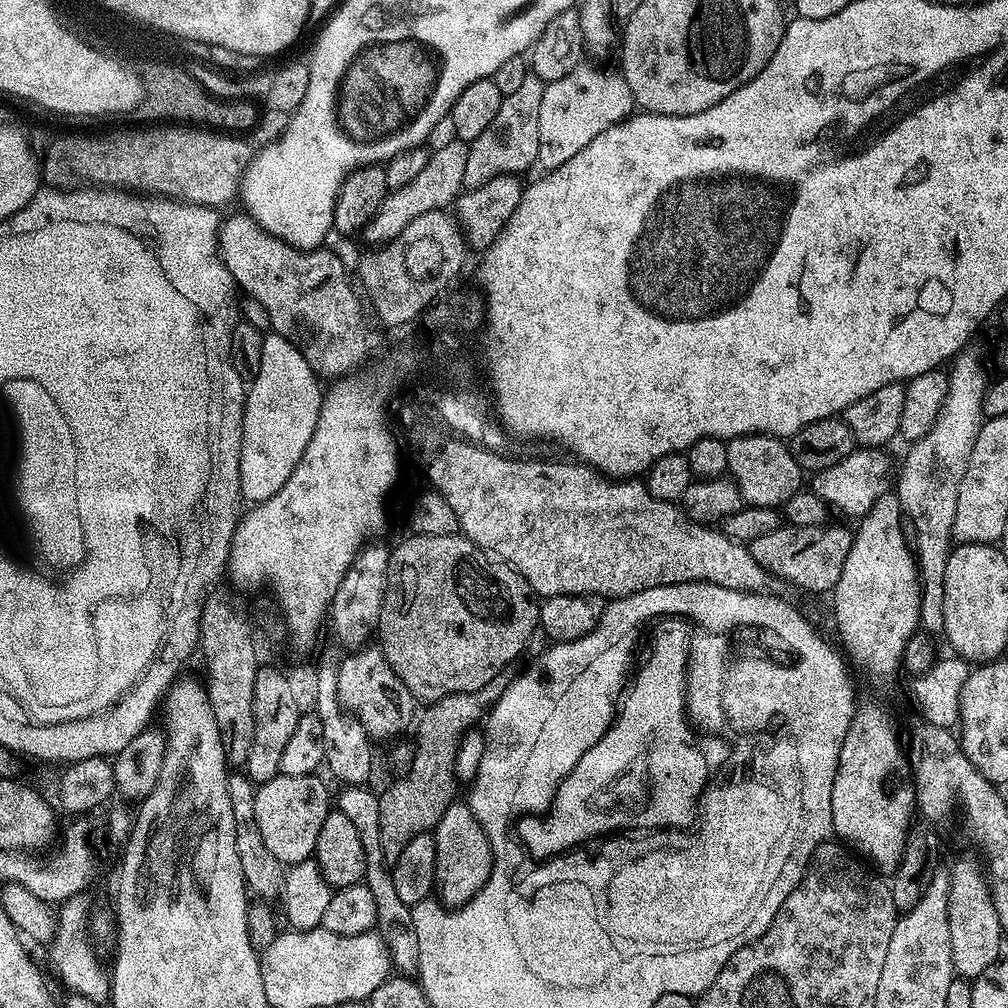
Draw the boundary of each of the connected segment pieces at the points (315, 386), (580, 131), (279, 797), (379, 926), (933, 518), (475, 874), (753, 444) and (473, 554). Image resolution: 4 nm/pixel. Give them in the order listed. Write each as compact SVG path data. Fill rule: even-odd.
M273 332L265 333L258 374L249 383L244 402L239 481L247 503L257 504L272 498L286 484L294 467L301 461L313 437L318 414L321 413L324 390L321 390L319 383L319 376L292 342Z
M589 62L570 70L566 78L545 83L542 106L538 109L538 158L536 164L544 172L553 172L562 162L570 162L578 150L590 146L598 134L628 119L634 112L630 86L619 71L595 68Z
M319 775L311 776L275 776L270 778L270 782L259 785L256 788L254 798L254 818L258 818L258 831L262 834L262 842L266 842L266 847L278 862L285 866L291 866L303 860L313 859L318 833L322 831L322 822L326 822L326 814L330 810L330 792L328 788L319 780Z
M344 786L340 793L335 793L334 804L339 812L346 814L362 838L362 850L366 854L366 870L363 883L367 884L370 894L374 894L376 911L375 931L384 939L384 945L392 958L395 971L400 974L412 974L418 966L418 934L414 934L412 909L394 891L394 882L389 867L384 863L382 854L382 830L380 829L380 797L368 786Z
M957 359L951 365L952 372L947 373L948 394L946 402L934 426L921 440L915 441L912 448L904 456L904 469L899 469L898 479L894 484L894 495L900 501L901 513L907 523L916 531L914 536L914 555L916 571L920 574L920 628L925 633L944 631L946 618L946 562L954 547L952 527L954 526L954 510L958 510L958 486L962 486L962 474L966 474L966 466L970 462L970 450L974 450L974 442L978 438L980 425L986 417L982 410L982 398L986 387L984 372L972 360Z
M453 802L442 814L434 829L436 838L436 887L439 899L447 907L461 908L488 880L493 879L492 847L493 841L482 830L478 818L466 802ZM440 892L440 893L439 893Z
M734 436L727 441L727 475L738 486L745 505L779 509L795 492L801 491L802 469L794 462L791 447L775 436Z
M462 534L454 536L418 536L409 535L409 540L404 540L395 549L391 549L388 558L388 581L384 591L384 609L380 611L380 622L378 625L378 634L380 632L380 641L378 647L383 652L386 662L394 670L394 674L410 690L410 694L415 696L417 701L431 702L441 700L443 696L458 694L459 692L473 692L486 682L490 682L495 676L501 675L505 671L511 660L516 660L527 649L528 639L540 623L540 605L536 591L528 585L528 580L522 578L507 562L493 558L489 553L481 550L476 544L472 544Z

